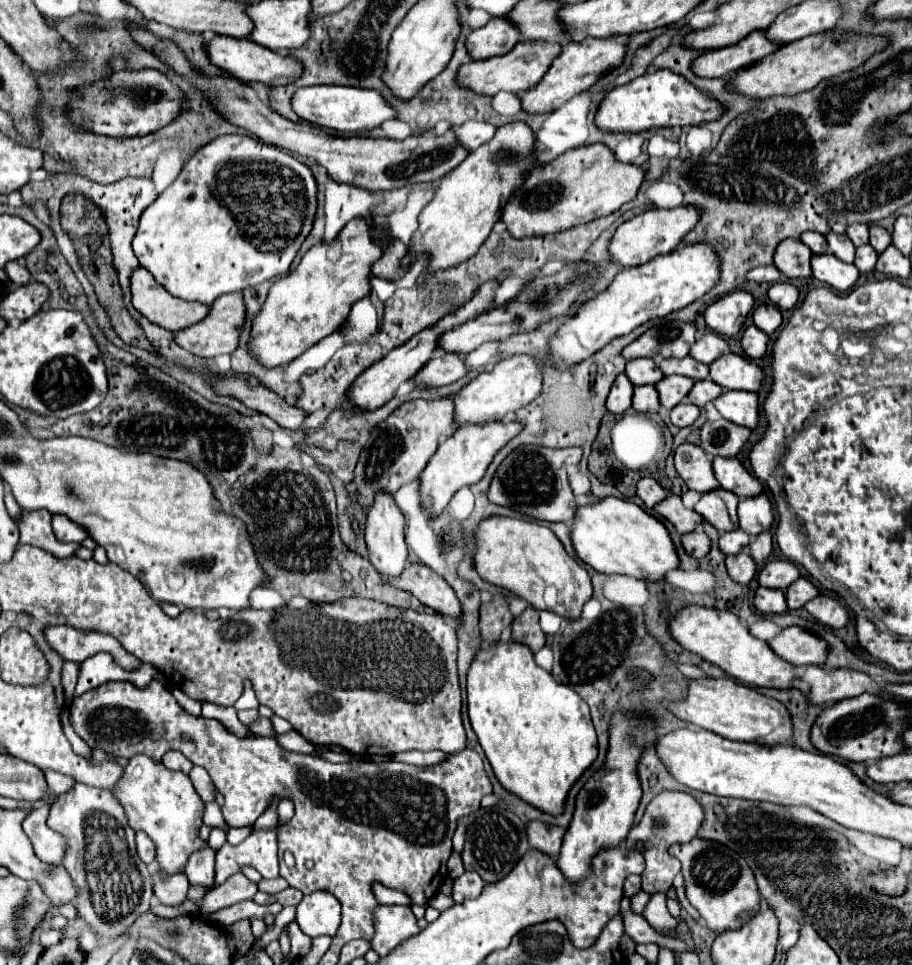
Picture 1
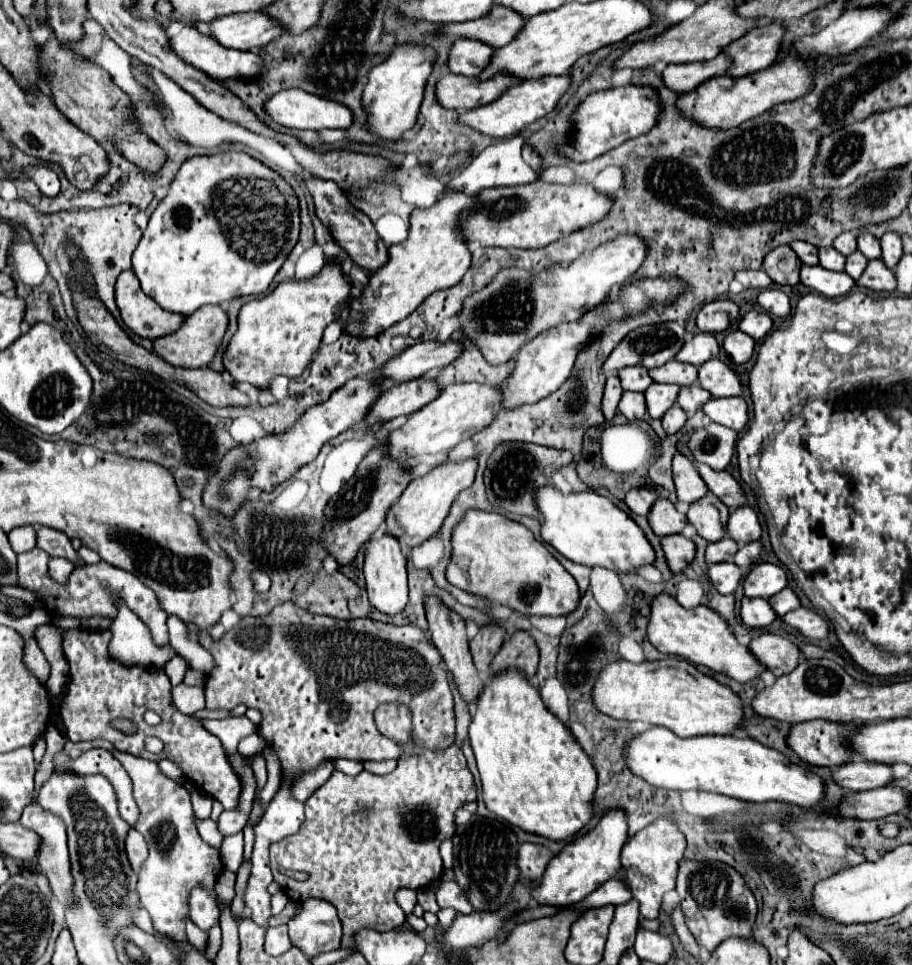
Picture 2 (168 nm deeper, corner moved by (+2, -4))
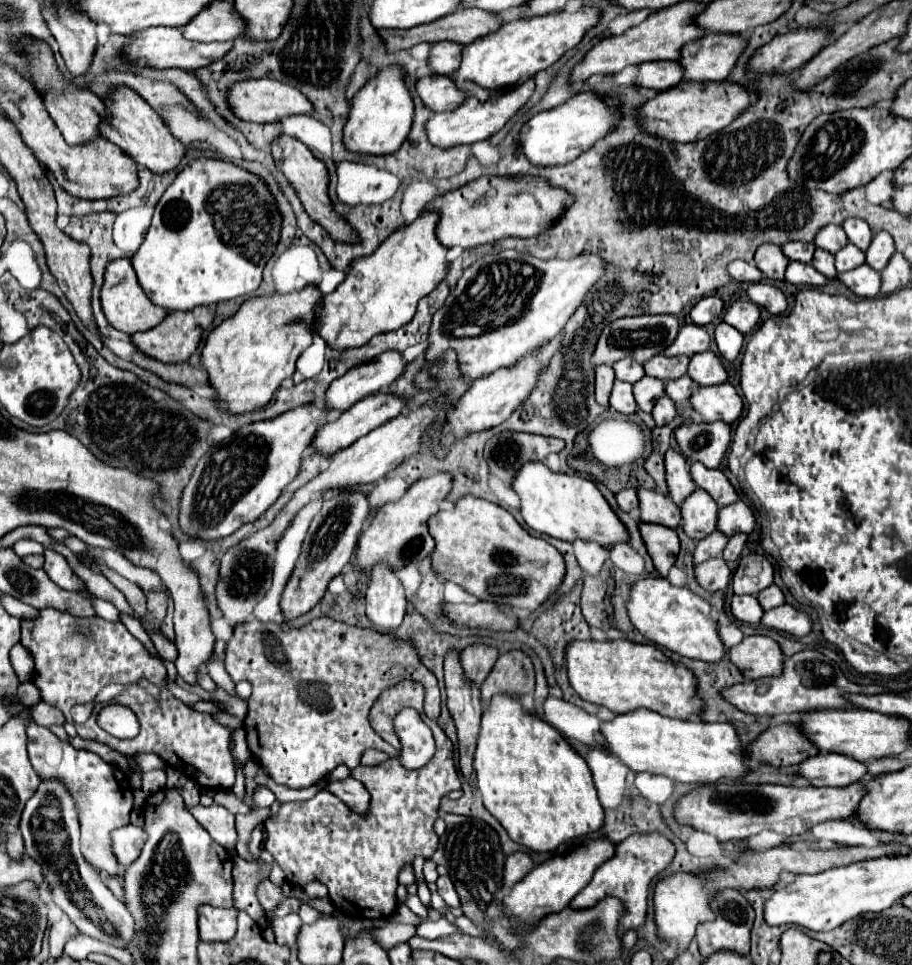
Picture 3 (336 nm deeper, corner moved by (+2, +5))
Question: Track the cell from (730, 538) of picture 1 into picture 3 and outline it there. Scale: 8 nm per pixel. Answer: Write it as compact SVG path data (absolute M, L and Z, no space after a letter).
M715 530L715 532L709 534L707 538L699 540L699 542L697 542L697 548L695 548L695 552L693 552L693 562L699 564L699 562L705 562L705 560L709 560L709 558L721 556L723 550L725 550L727 540L729 540L729 538L727 538L725 534L721 534L719 530Z

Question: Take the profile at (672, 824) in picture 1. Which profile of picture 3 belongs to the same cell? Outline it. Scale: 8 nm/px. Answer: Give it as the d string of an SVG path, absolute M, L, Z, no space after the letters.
M647 832L647 834L633 834L617 844L615 856L605 862L597 872L593 874L593 880L573 898L573 908L589 908L597 904L605 896L617 896L621 902L625 902L625 916L621 918L619 932L627 932L629 928L641 928L645 926L647 918L647 898L651 890L651 882L671 864L675 856L675 844L659 834L659 832Z

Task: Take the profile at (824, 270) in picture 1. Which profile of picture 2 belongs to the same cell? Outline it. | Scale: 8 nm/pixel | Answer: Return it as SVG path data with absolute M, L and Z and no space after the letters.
M801 265L801 283L811 291L817 291L829 299L843 297L851 293L855 287L855 281L845 271L837 273L837 271L823 269L821 265L815 265L815 267Z

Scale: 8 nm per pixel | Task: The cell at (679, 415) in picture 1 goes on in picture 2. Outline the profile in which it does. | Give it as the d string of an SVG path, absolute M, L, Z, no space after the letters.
M673 405L671 409L665 411L665 415L661 417L661 423L663 423L665 433L673 435L673 433L677 433L685 425L685 411L679 405Z

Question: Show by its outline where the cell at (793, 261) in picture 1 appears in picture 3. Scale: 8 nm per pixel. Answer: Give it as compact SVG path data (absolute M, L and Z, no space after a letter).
M761 244L755 252L755 262L761 272L771 280L783 280L789 258L783 254L781 246L777 244Z

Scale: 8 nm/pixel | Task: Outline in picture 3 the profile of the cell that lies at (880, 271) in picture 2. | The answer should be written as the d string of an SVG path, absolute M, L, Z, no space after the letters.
M861 264L855 270L839 274L839 280L863 298L875 298L881 292L881 274L875 272L869 264Z

